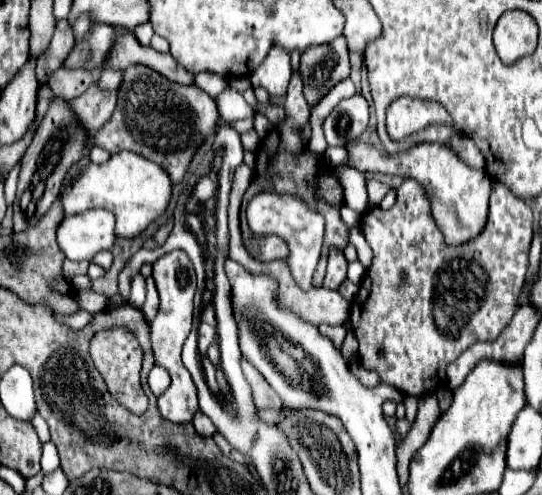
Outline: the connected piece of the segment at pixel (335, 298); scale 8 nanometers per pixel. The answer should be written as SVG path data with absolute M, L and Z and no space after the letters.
M241 163L235 171L235 179L233 179L233 189L231 189L231 205L229 205L229 233L231 233L231 245L229 245L229 257L233 261L237 261L239 265L243 265L245 269L249 269L251 273L269 273L277 279L279 283L279 301L285 309L293 309L299 317L303 317L305 321L313 323L313 325L321 325L321 323L329 323L329 325L343 325L349 319L349 301L345 301L337 291L329 291L329 289L313 289L313 291L303 291L295 285L291 269L287 265L287 261L257 261L253 259L241 239L241 229L239 229L239 207L241 207L241 197L245 193L245 189L249 187L253 179L253 169L249 169L245 163Z

